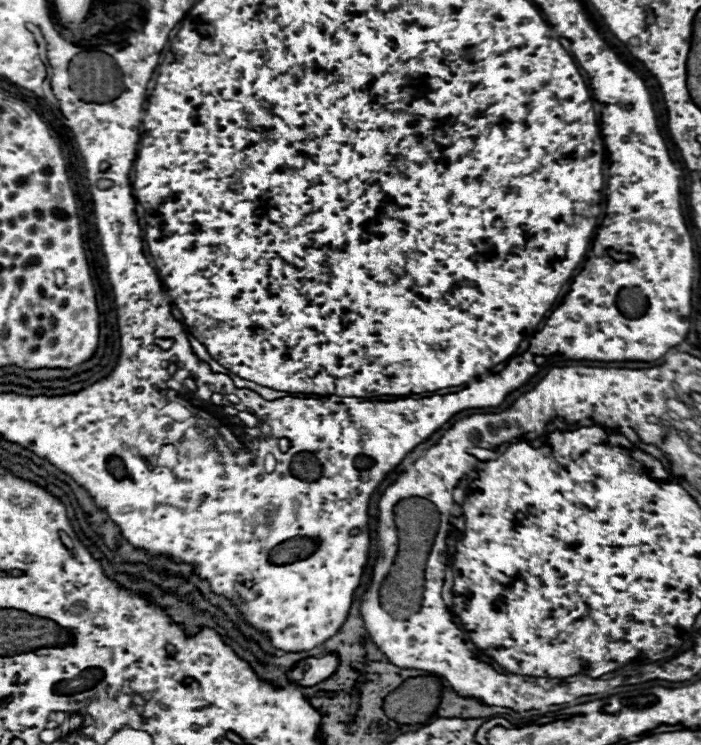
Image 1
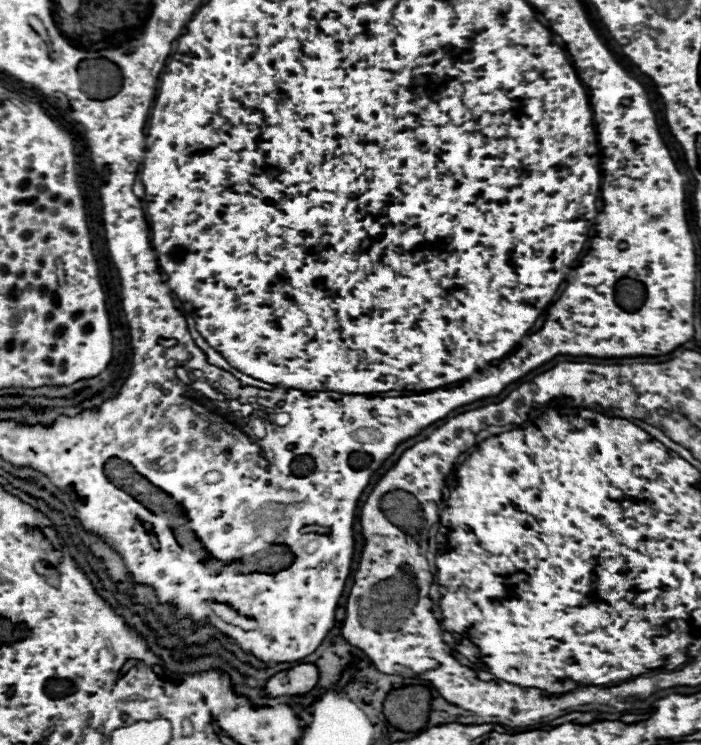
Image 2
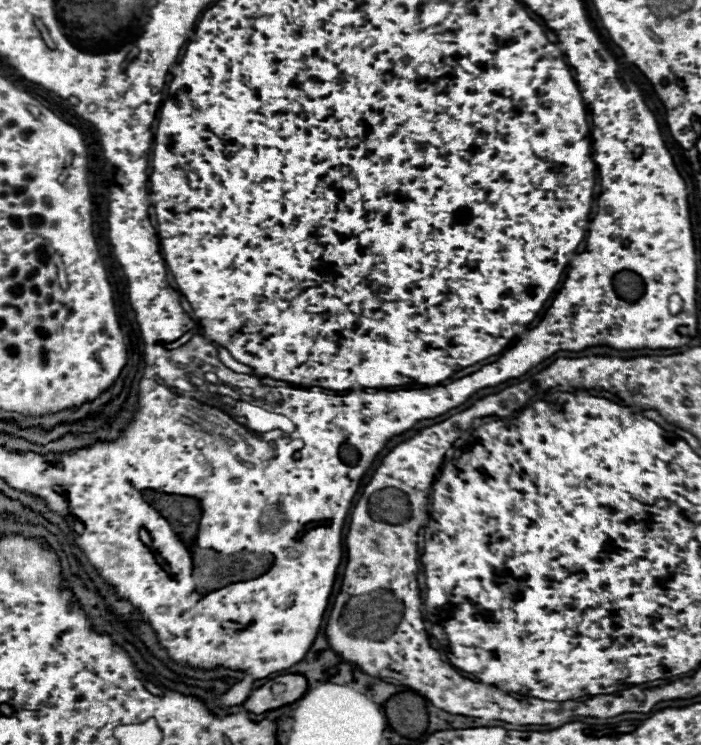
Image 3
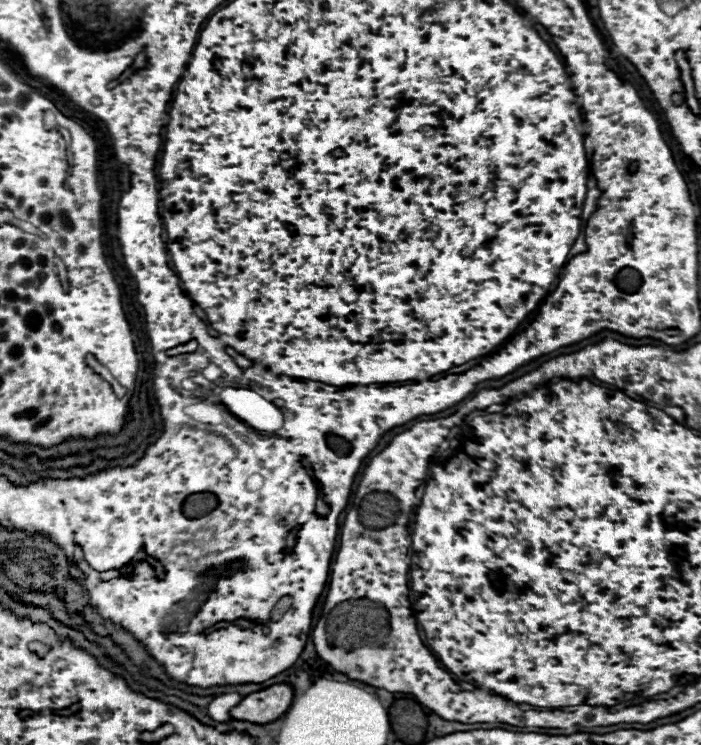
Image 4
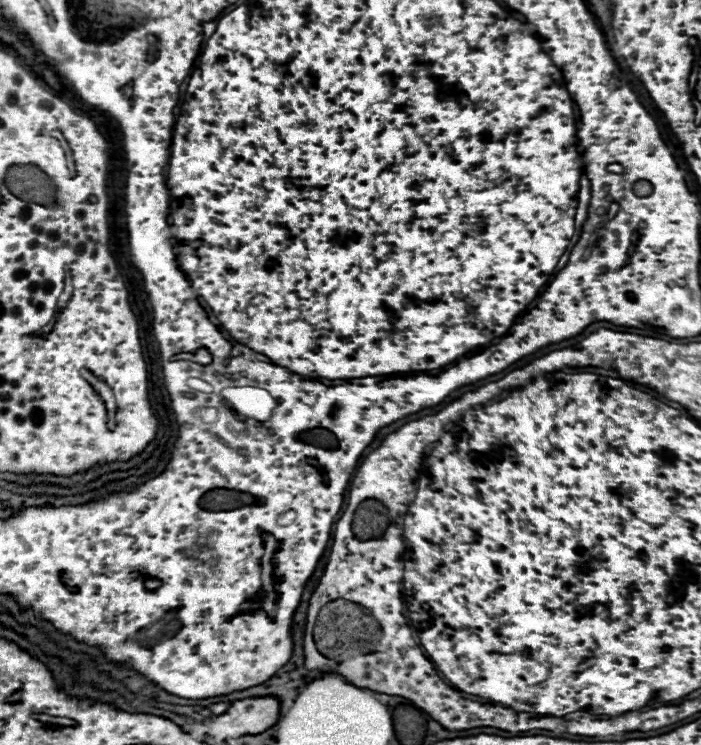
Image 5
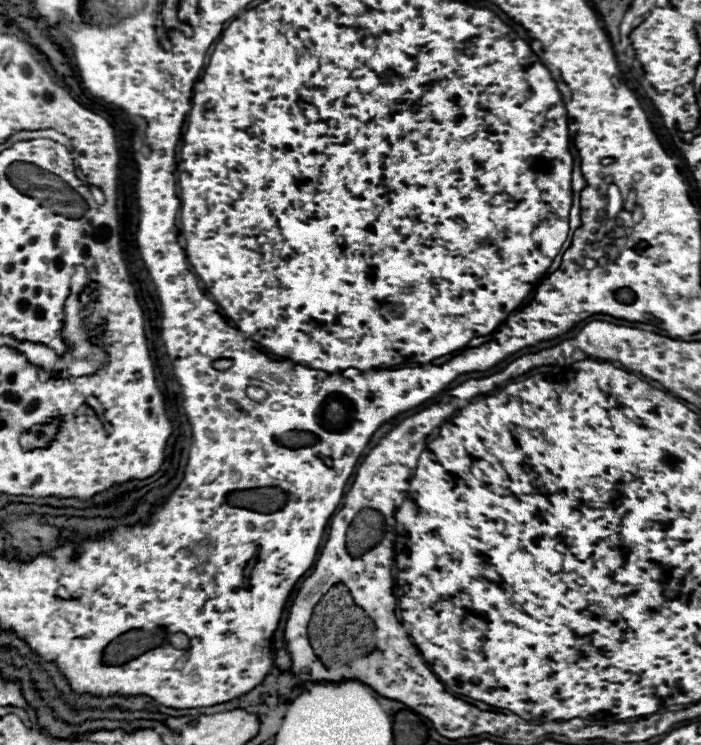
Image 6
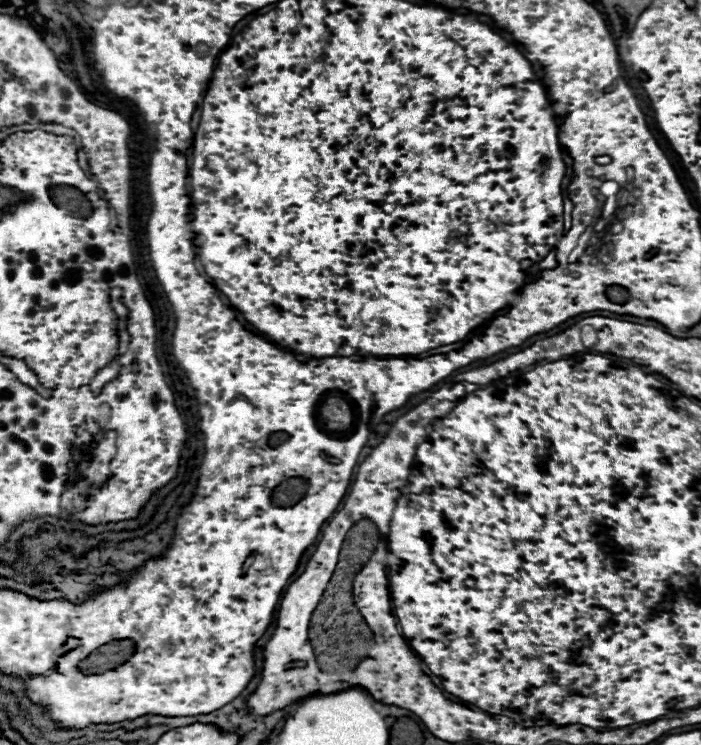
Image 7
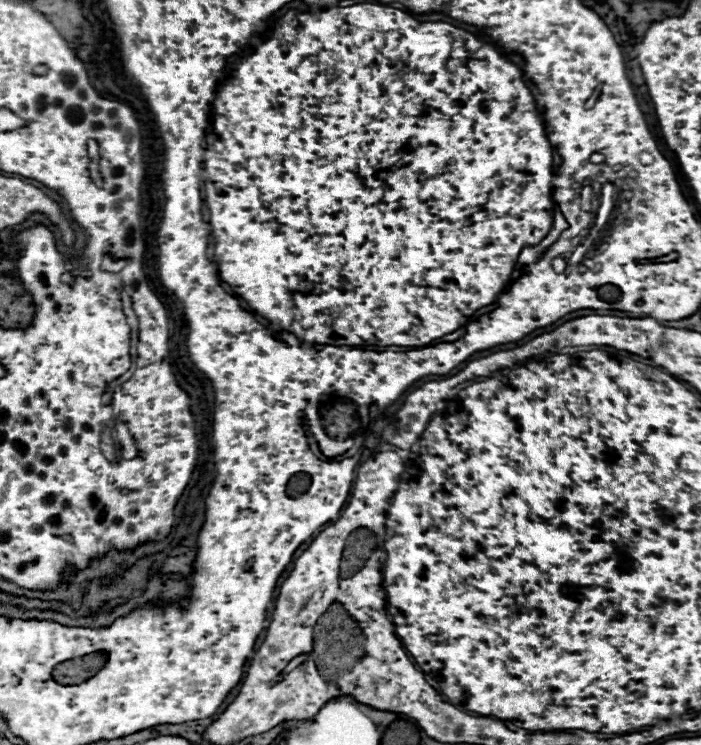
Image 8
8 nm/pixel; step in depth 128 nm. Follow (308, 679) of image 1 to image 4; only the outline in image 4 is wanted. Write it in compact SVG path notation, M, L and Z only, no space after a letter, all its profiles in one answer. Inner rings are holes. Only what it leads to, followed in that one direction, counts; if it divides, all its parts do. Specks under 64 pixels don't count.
M274 684L260 692L248 694L230 716L236 720L248 720L256 724L266 724L280 718L294 700L294 688L290 684Z

